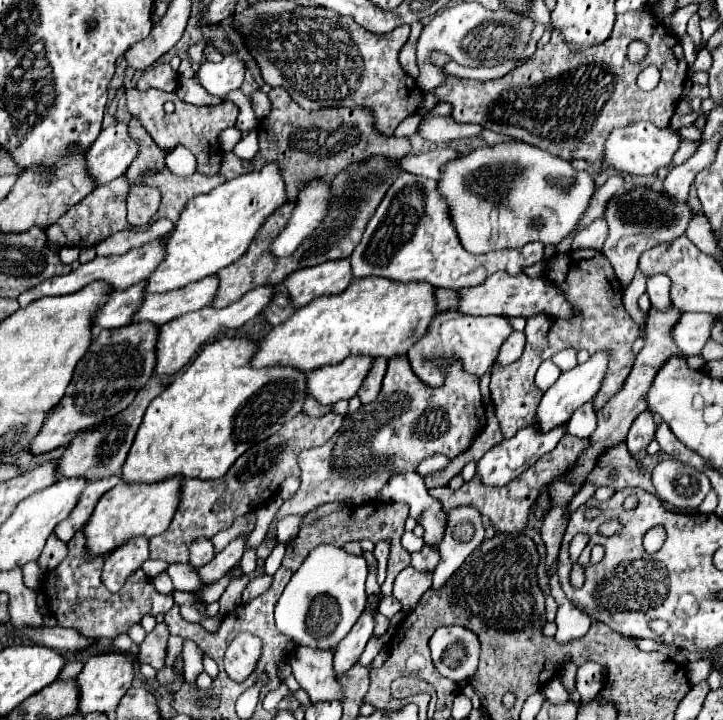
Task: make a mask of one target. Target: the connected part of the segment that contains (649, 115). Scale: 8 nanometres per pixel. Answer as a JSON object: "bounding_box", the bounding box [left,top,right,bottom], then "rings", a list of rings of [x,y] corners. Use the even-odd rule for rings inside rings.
{"bounding_box":[435,12,687,164],"rings":[[[627,12],[617,14],[615,28],[607,42],[585,52],[571,54],[563,38],[553,30],[549,44],[539,48],[527,64],[515,68],[511,74],[489,82],[447,76],[435,94],[443,102],[453,104],[455,122],[475,122],[493,132],[549,150],[563,160],[581,158],[595,164],[603,160],[605,138],[613,128],[629,126],[639,120],[665,122],[665,126],[669,126],[677,108],[675,102],[681,100],[685,78],[687,62],[683,48],[671,30],[659,26],[653,14]],[[637,38],[649,44],[649,54],[643,62],[631,64],[627,60],[627,44]],[[643,64],[655,64],[661,72],[661,82],[651,92],[643,92],[635,82]],[[605,96],[609,98],[601,106],[601,98]]]}

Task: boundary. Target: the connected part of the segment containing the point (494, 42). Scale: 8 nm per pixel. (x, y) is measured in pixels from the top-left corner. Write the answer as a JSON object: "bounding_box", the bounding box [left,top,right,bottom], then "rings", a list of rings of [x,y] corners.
{"bounding_box":[416,2,535,92],"rings":[[[459,2],[439,16],[435,16],[429,26],[423,28],[419,44],[417,44],[417,64],[419,75],[416,79],[417,86],[422,91],[431,92],[445,79],[445,73],[430,63],[433,50],[441,50],[449,54],[461,66],[497,66],[507,60],[515,60],[523,56],[527,42],[535,30],[535,20],[527,14],[513,14],[513,10],[485,10],[477,2]]]}

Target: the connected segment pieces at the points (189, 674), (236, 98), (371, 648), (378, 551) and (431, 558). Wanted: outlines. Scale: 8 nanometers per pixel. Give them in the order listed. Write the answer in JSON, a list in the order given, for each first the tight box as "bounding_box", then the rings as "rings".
[{"bounding_box":[181,640,203,686],"rings":[[[185,640],[181,656],[183,656],[183,662],[185,662],[185,682],[189,686],[195,686],[197,676],[203,672],[203,654],[191,640]]]},{"bounding_box":[221,89,259,132],"rings":[[[240,89],[229,92],[225,96],[221,96],[223,101],[231,100],[239,108],[239,117],[237,118],[235,126],[241,132],[251,132],[257,129],[259,123],[252,109],[249,98],[246,97]]]},{"bounding_box":[359,633,390,666],"rings":[[[385,633],[380,638],[372,636],[359,658],[359,663],[364,666],[369,666],[375,656],[385,647],[385,642],[389,641],[390,636],[388,633]]]},{"bounding_box":[373,542,389,584],"rings":[[[377,542],[375,544],[375,550],[373,550],[377,562],[379,562],[379,584],[383,584],[385,580],[385,568],[387,568],[387,560],[389,560],[389,542]]]},{"bounding_box":[411,546,439,572],"rings":[[[423,546],[419,552],[411,554],[411,566],[417,572],[433,572],[437,568],[439,562],[439,554],[433,552],[429,546]]]}]

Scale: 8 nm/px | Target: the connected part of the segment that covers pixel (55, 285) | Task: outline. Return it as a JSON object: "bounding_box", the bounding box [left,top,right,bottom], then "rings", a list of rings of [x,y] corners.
{"bounding_box":[17,234,169,306],"rings":[[[163,234],[151,242],[145,242],[143,246],[137,246],[121,256],[95,256],[91,262],[87,264],[81,264],[77,270],[71,270],[69,274],[63,274],[63,276],[53,276],[37,286],[33,286],[31,290],[25,290],[17,300],[19,300],[19,306],[27,306],[31,300],[37,300],[37,298],[43,298],[43,296],[61,296],[61,294],[71,294],[75,290],[81,290],[83,286],[87,286],[89,282],[95,282],[95,280],[105,280],[109,282],[115,290],[125,290],[141,280],[147,280],[149,274],[153,274],[153,270],[157,270],[157,266],[161,264],[161,258],[165,258],[165,238],[169,238],[169,234]]]}

